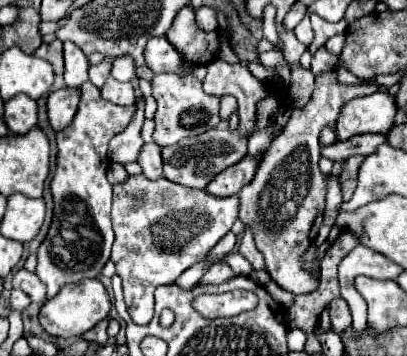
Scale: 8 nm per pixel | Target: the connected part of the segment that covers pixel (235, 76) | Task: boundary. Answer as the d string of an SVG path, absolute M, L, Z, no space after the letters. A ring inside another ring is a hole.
M213 59L207 65L207 77L203 81L203 91L215 97L225 97L225 95L233 95L239 101L239 133L243 137L249 137L253 133L253 127L257 123L257 105L259 101L263 101L265 97L277 97L277 99L285 99L289 89L287 87L279 87L275 83L263 83L257 77L251 75L251 71L237 63L237 65L229 65L221 59Z

